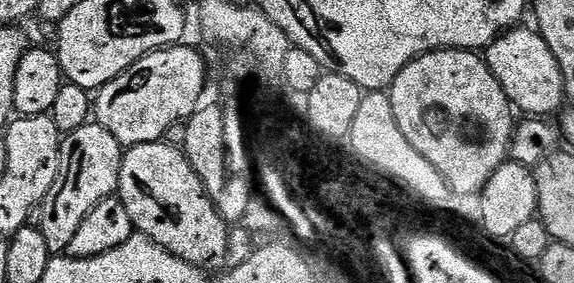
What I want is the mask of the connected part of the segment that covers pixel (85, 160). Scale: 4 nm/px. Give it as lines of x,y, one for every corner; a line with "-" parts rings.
87,124
76,128
76,132
65,135
60,148
60,168
56,168
56,184
42,201
36,225
44,236
46,253
50,256
65,255
72,236
84,222
84,218
102,200
117,195
118,169
122,167
124,148
108,132
108,128

